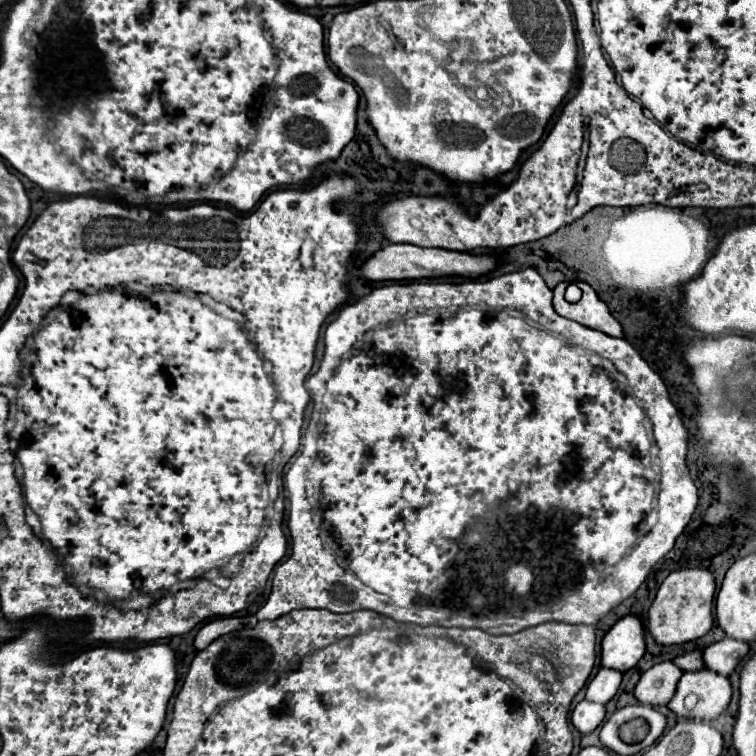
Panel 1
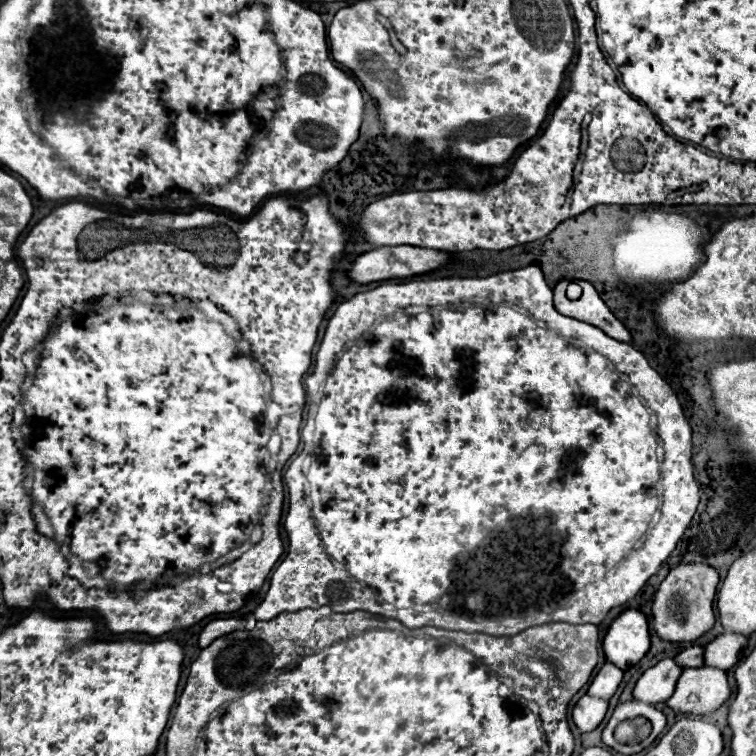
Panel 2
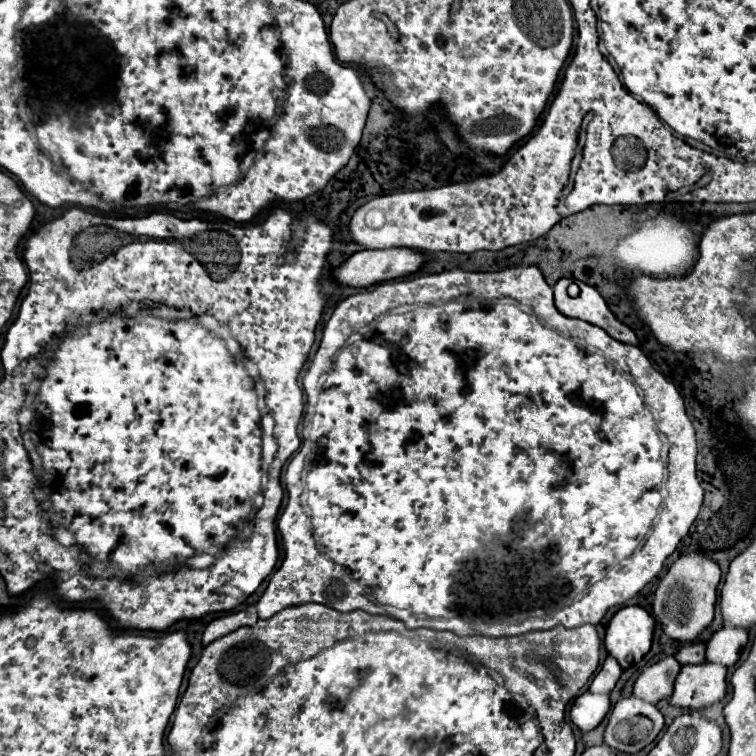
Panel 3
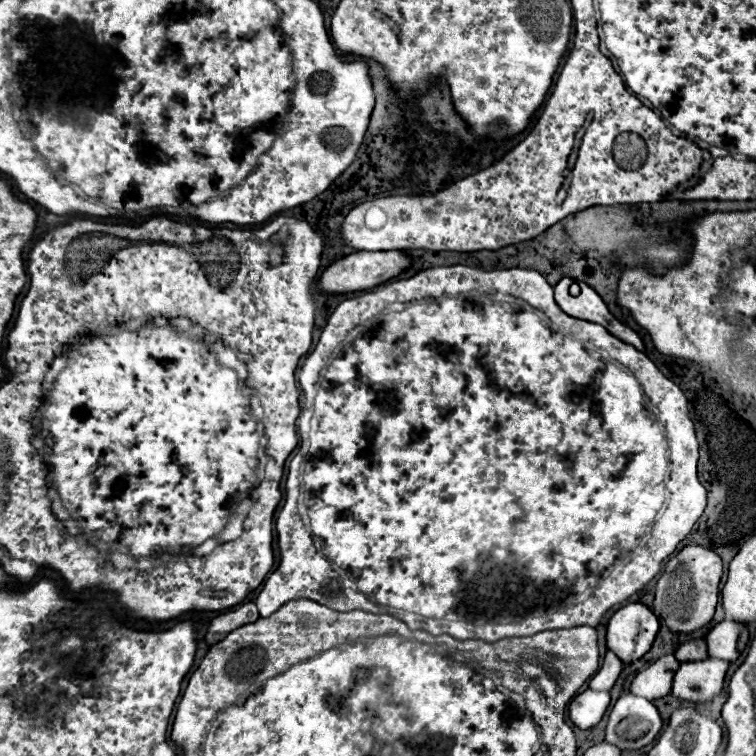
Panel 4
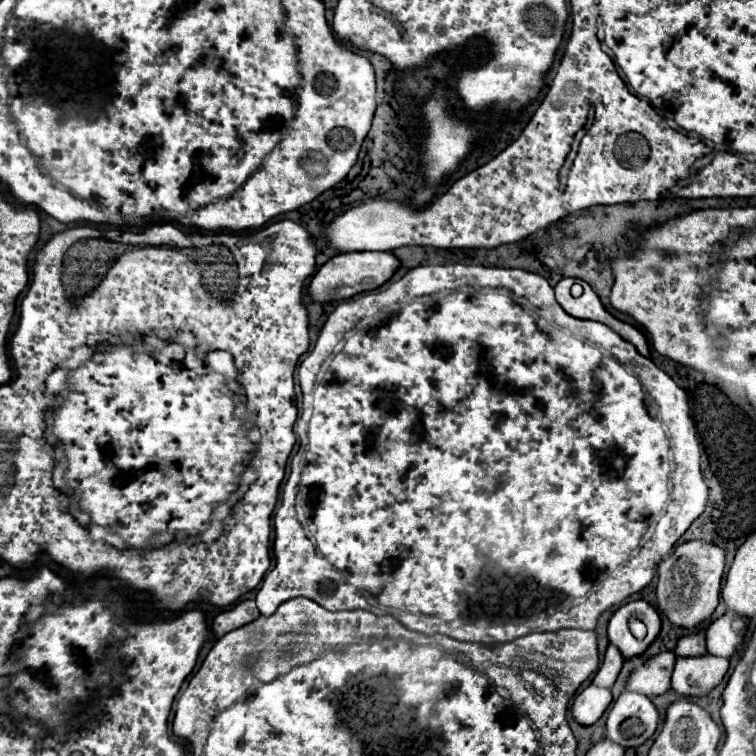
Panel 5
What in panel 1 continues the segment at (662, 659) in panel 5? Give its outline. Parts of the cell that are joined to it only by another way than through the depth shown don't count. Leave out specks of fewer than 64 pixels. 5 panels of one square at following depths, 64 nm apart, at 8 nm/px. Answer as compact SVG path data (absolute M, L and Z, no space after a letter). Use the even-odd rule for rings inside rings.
M670 660L646 670L634 688L634 698L644 704L668 704L676 692L676 682L684 672Z

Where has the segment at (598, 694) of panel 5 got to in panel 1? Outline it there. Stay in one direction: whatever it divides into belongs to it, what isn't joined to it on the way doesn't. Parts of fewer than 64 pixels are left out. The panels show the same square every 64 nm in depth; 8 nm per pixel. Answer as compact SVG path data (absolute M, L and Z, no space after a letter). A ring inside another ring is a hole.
M582 700L576 704L572 712L572 724L580 730L580 734L590 734L600 726L600 722L604 720L604 714L606 714L604 704Z

